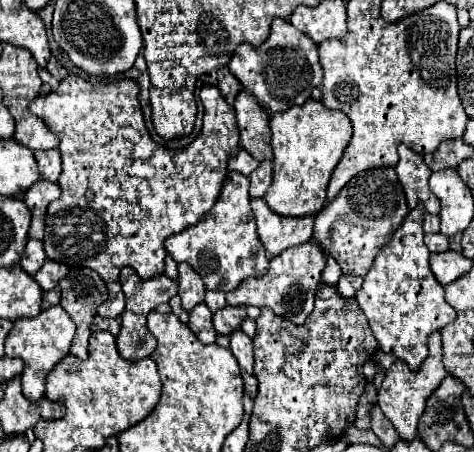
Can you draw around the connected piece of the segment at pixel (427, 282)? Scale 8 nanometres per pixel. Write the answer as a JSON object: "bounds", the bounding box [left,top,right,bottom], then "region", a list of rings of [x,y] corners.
{"bounds":[355,203,457,371],"region":[[[421,203],[413,211],[409,211],[407,219],[397,229],[391,243],[385,245],[377,253],[377,257],[373,261],[373,267],[369,269],[369,273],[363,281],[363,287],[357,291],[357,297],[355,297],[359,307],[363,309],[363,313],[369,319],[369,325],[373,329],[373,335],[379,341],[379,347],[385,353],[391,353],[397,359],[405,361],[411,371],[417,371],[419,365],[427,359],[427,339],[429,339],[429,335],[433,331],[441,331],[445,325],[449,325],[457,317],[455,309],[445,301],[445,291],[443,291],[443,287],[439,285],[439,281],[435,279],[435,275],[429,267],[429,255],[431,253],[423,243],[423,213],[425,213],[425,209],[423,209]]]}

